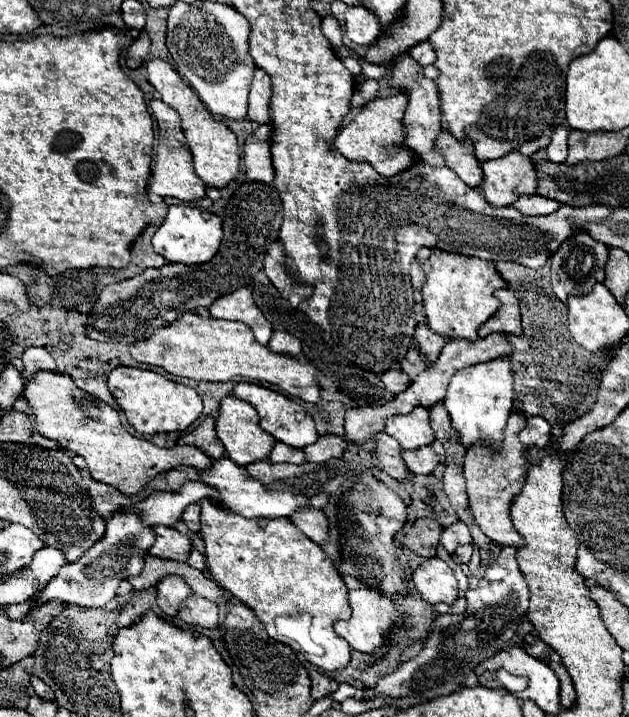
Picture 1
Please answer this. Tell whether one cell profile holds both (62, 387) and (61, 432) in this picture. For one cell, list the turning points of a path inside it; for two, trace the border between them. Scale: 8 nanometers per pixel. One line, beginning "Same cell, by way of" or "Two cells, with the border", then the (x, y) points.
Same cell, by way of (60, 410)

